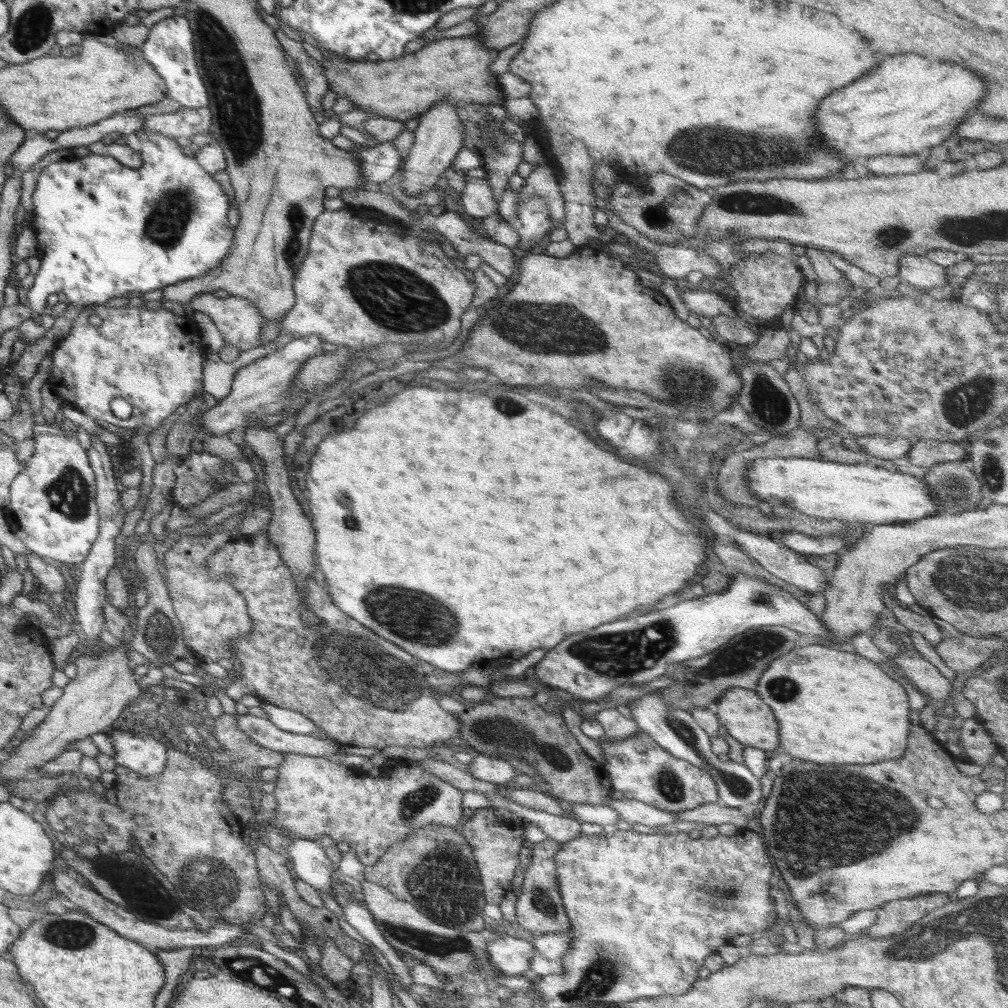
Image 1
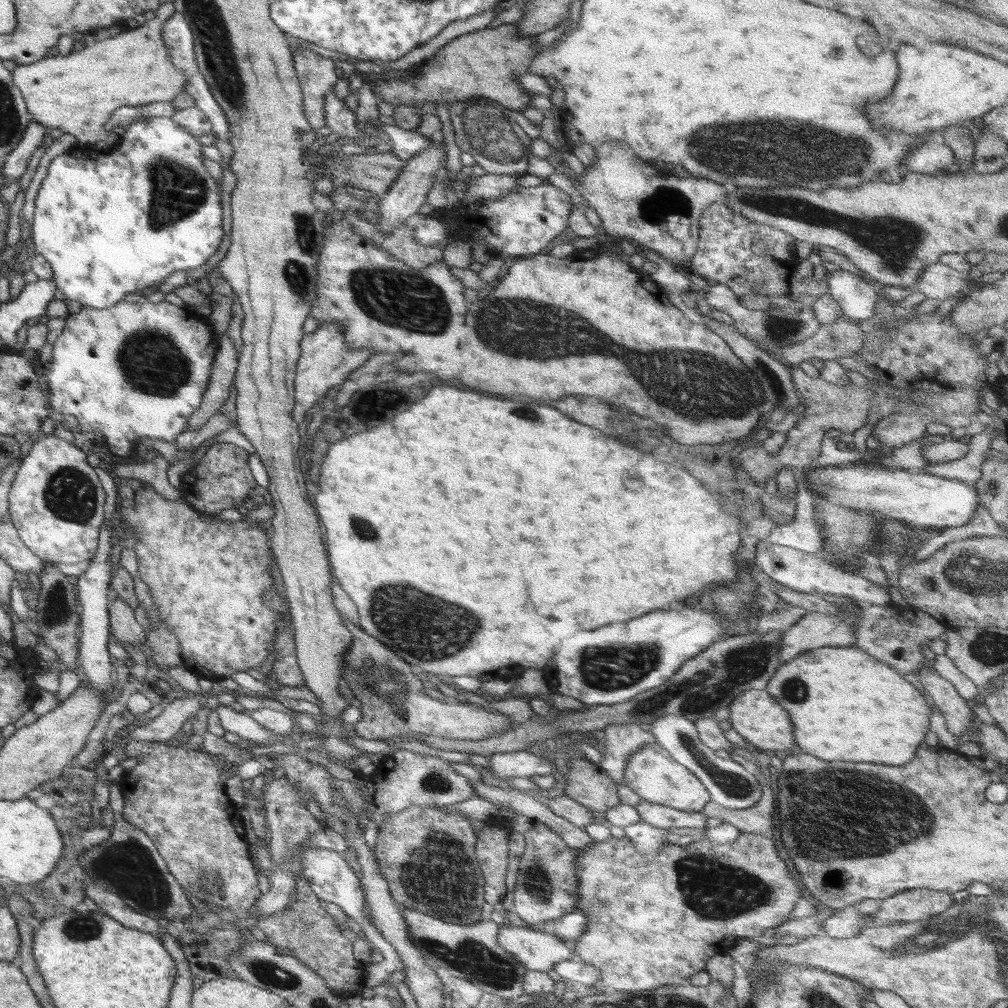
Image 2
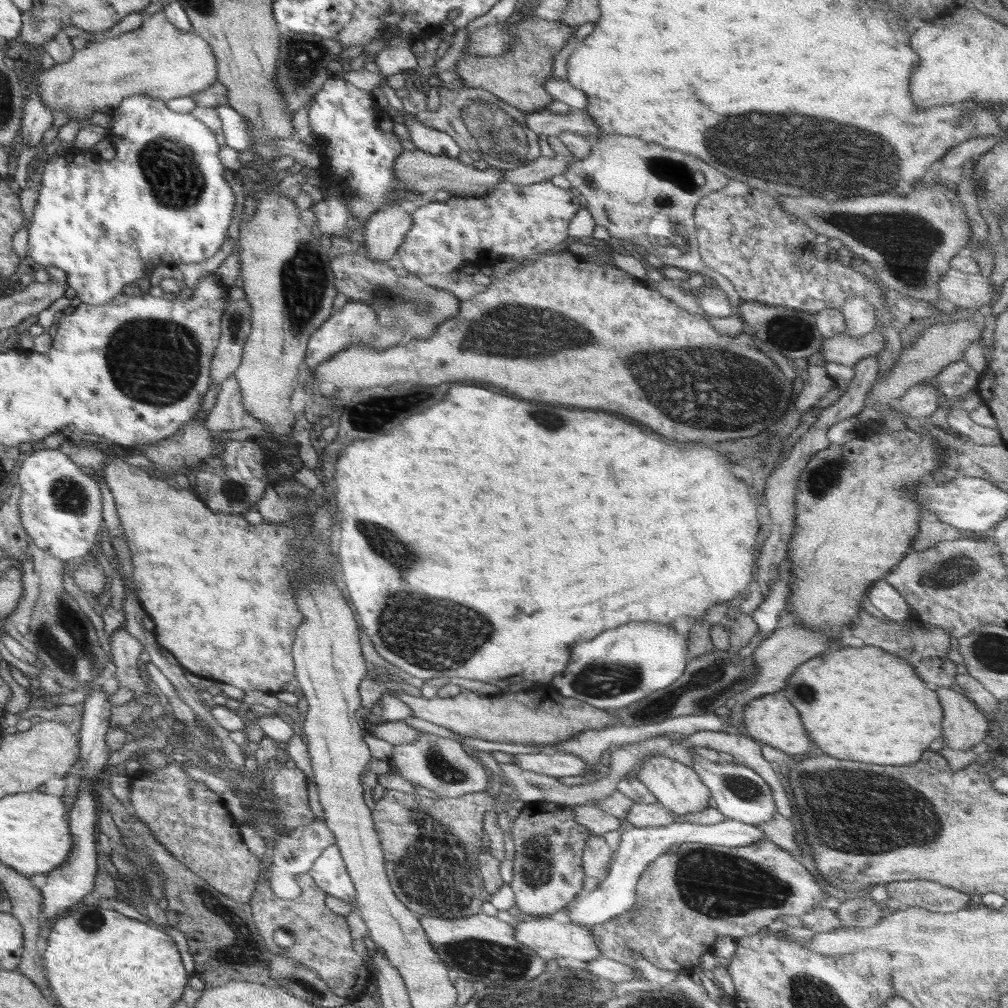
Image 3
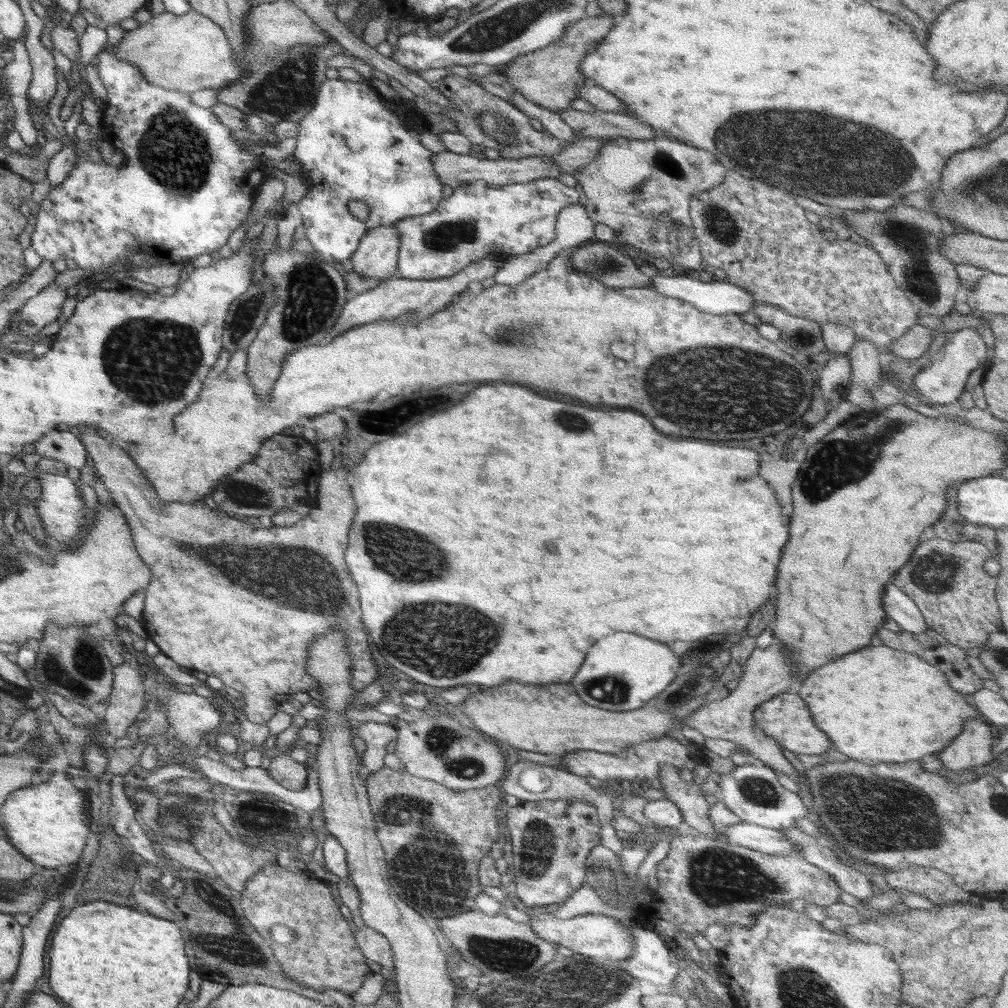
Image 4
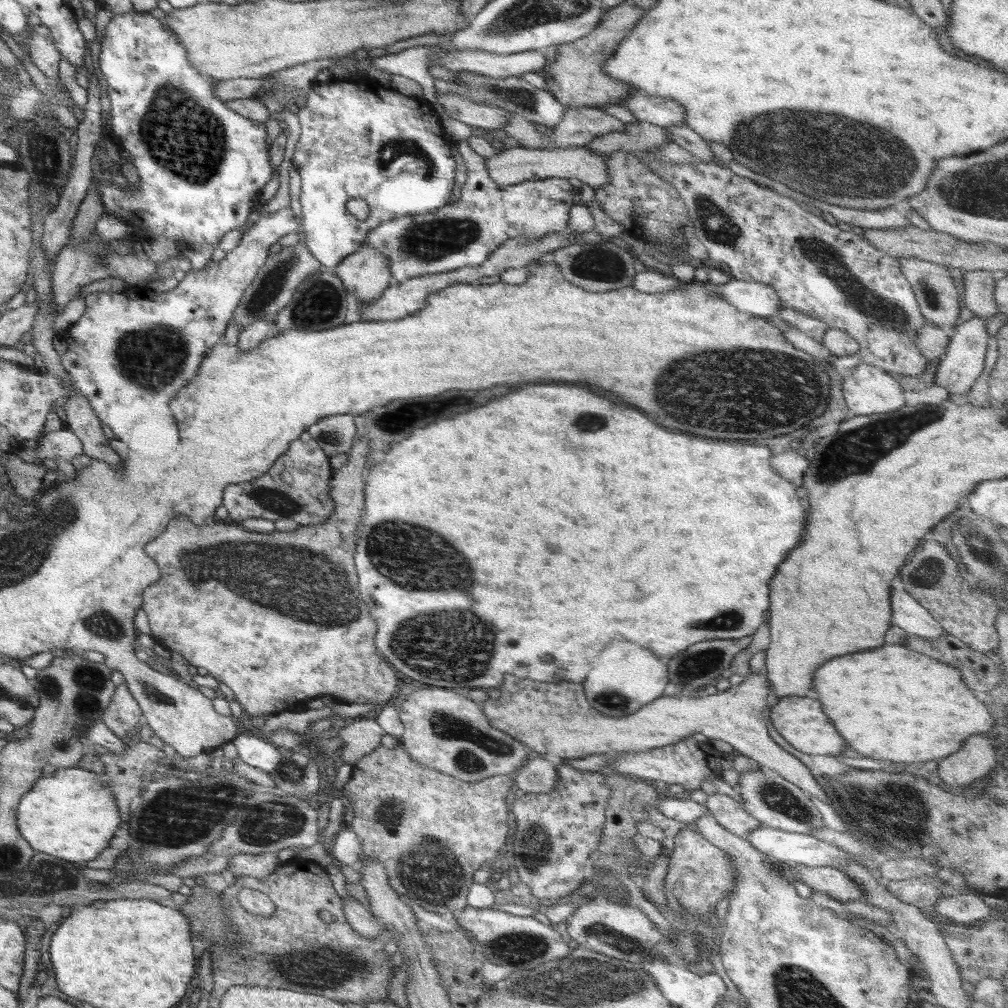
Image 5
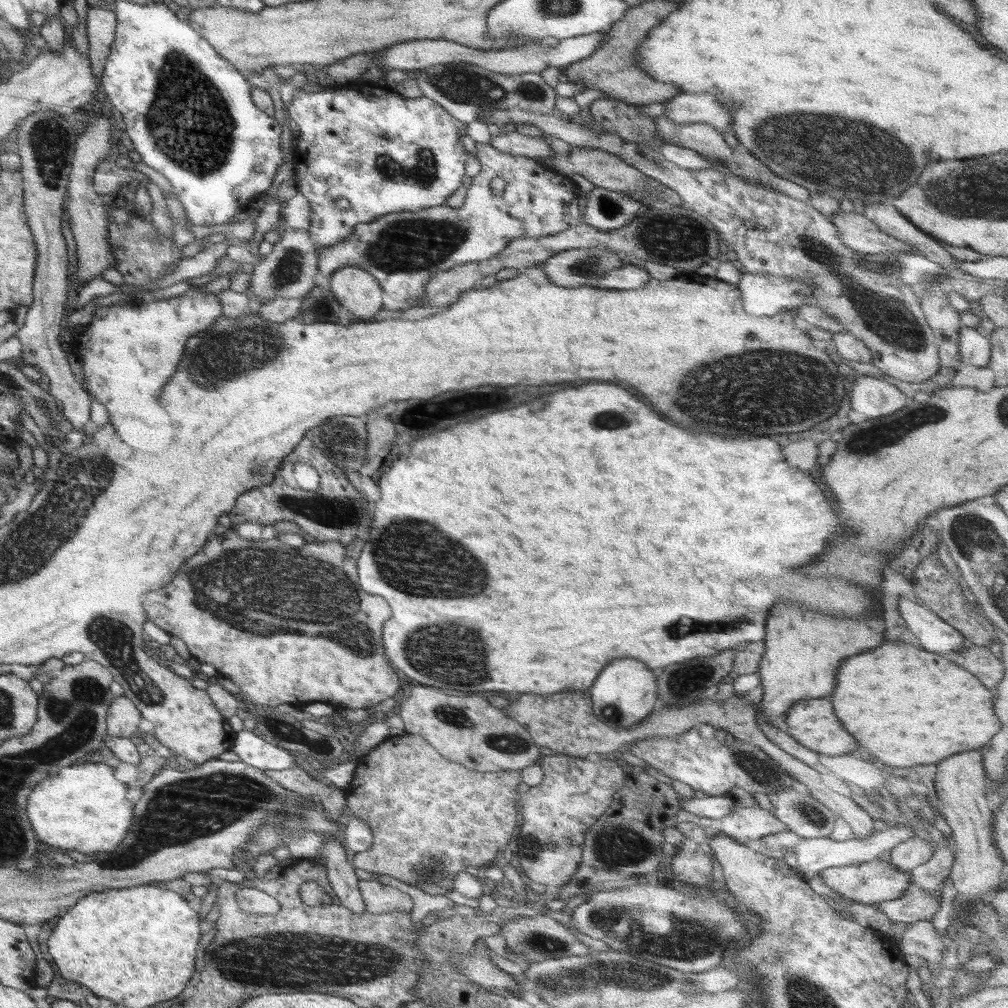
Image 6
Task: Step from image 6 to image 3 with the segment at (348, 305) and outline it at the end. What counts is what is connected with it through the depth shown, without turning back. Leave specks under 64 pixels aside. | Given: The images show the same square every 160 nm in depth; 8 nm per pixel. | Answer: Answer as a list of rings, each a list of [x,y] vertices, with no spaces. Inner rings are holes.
[[[402,203],[384,205],[369,216],[364,230],[365,255],[388,262],[412,226],[411,208]]]

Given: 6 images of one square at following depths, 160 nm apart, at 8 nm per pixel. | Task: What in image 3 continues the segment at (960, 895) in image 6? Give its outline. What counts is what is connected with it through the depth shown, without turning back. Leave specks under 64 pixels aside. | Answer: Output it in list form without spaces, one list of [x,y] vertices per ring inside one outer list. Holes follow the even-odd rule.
[[[940,687],[935,691],[943,708],[941,736],[944,738],[945,747],[968,750],[980,742],[989,740],[987,734],[991,721],[978,711],[977,705],[955,688]]]

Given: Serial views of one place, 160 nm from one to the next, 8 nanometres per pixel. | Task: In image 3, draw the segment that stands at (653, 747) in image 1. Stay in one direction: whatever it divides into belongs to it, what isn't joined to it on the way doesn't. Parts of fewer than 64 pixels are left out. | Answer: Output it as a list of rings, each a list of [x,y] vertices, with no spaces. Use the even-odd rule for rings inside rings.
[[[656,754],[644,760],[642,769],[637,773],[637,778],[654,794],[658,803],[676,815],[686,816],[708,808],[710,789],[701,781],[697,772],[667,754]]]

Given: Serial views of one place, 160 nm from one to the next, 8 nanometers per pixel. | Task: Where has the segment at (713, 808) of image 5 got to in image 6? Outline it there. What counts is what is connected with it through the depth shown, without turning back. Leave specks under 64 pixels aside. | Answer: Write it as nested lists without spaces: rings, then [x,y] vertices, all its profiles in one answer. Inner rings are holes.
[[[759,806],[738,807],[721,818],[720,832],[743,845],[784,831],[788,831],[786,825],[782,824],[772,811]]]

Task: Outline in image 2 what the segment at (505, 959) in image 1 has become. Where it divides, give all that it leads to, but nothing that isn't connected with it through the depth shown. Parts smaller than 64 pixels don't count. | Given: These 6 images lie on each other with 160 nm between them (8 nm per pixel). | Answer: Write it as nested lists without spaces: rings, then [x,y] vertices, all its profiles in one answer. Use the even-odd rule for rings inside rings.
[[[500,925],[500,932],[498,934],[498,945],[500,945],[506,952],[511,952],[518,962],[523,964],[524,968],[530,970],[538,970],[548,972],[553,964],[574,958],[574,952],[566,947],[564,941],[558,939],[556,935],[547,933],[543,929],[538,928],[531,930],[530,928],[519,928],[518,926]]]

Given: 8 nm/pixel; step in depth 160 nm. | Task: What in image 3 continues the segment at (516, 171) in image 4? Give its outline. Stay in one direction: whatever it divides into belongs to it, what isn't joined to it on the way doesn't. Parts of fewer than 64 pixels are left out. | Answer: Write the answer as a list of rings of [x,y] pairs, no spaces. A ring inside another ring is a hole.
[[[404,150],[394,160],[394,176],[406,189],[431,195],[435,191],[447,191],[456,197],[480,197],[492,192],[503,180],[506,170],[490,166],[479,170],[473,165],[466,165],[458,158],[428,154],[422,150]]]

